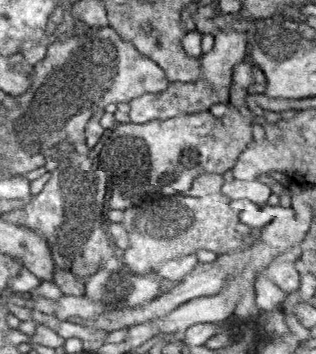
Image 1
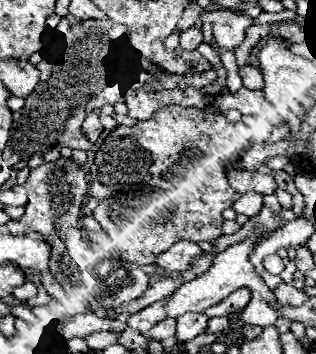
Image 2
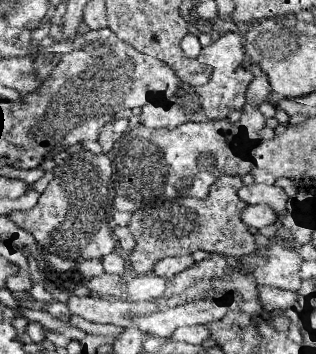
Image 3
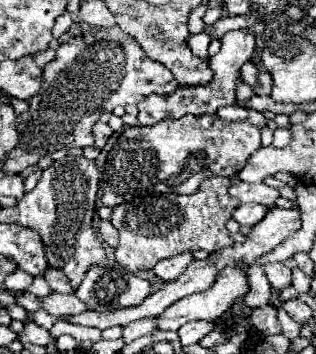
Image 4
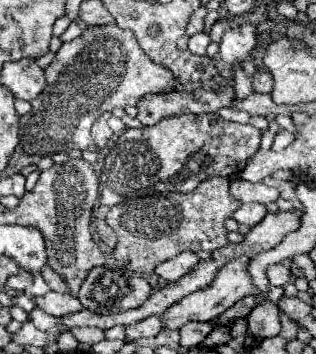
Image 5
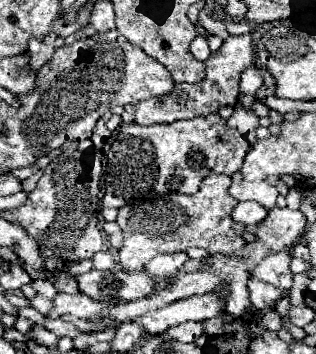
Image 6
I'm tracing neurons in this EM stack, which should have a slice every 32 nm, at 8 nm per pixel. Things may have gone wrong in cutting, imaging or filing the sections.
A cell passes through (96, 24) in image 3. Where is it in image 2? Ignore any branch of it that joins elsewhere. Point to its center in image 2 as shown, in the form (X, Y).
(82, 8)

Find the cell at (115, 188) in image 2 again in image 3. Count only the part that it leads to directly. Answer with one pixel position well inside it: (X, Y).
(182, 163)

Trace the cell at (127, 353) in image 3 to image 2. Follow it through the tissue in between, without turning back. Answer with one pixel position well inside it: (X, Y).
(143, 321)

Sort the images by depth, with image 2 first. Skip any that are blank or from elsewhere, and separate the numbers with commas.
2, 5, 4, 1, 6, 3

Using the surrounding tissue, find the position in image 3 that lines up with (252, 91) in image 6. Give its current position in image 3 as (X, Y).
(261, 94)

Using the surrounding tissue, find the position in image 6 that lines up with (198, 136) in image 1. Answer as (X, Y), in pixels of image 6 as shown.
(206, 138)

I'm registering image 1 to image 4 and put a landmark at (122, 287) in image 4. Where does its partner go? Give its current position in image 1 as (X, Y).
(130, 289)

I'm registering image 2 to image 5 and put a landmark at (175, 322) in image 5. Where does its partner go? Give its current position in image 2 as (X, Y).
(173, 312)

